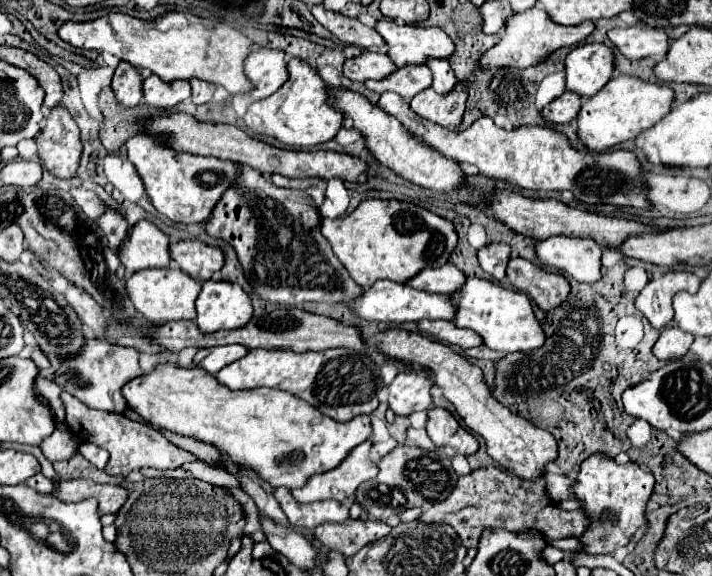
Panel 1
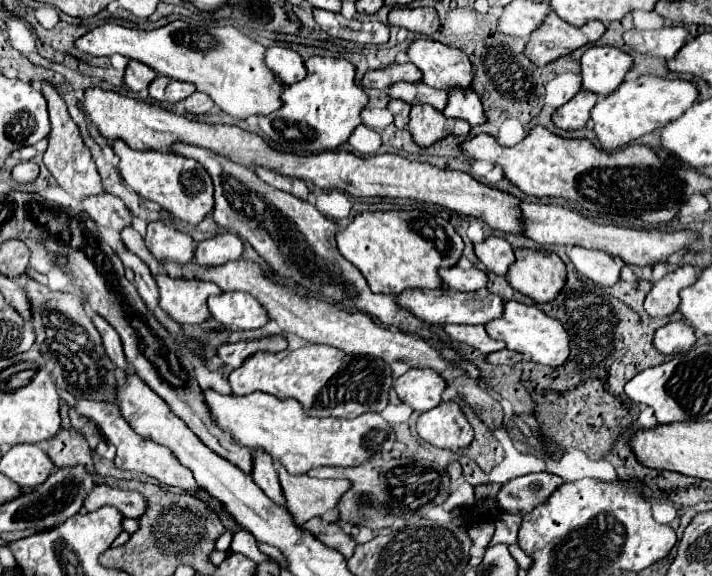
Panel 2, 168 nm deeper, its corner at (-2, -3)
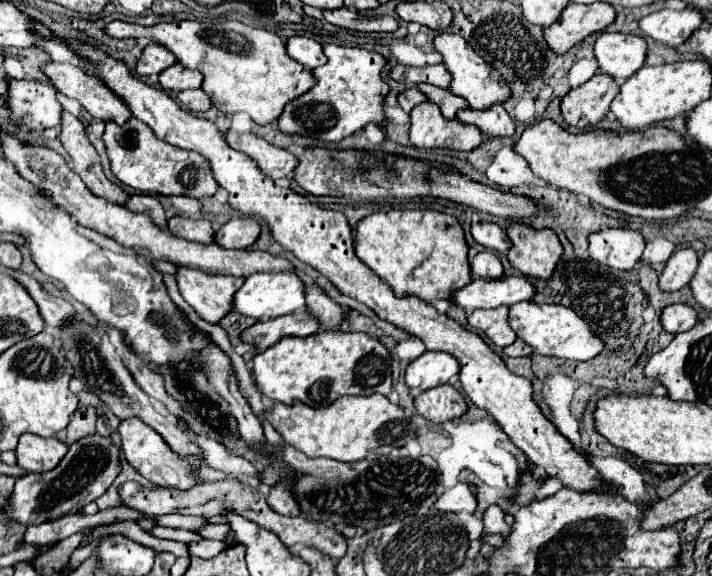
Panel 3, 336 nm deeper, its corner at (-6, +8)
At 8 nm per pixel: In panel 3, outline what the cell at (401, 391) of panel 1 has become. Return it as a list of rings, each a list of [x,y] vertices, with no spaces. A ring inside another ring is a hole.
[[[427,351],[409,363],[405,371],[405,383],[413,391],[427,391],[445,385],[459,373],[459,361],[447,353]]]

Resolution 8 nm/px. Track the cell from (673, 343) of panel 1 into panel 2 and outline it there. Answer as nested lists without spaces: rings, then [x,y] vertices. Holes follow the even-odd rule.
[[[669,322],[661,326],[655,332],[653,346],[661,354],[673,354],[673,352],[687,352],[695,344],[695,334],[691,324],[687,322]]]

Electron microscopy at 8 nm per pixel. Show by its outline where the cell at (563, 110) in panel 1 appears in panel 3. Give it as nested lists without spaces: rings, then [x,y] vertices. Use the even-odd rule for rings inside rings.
[[[593,75],[585,85],[571,89],[561,99],[561,113],[565,117],[565,123],[577,129],[595,125],[605,117],[617,93],[619,87],[609,75]]]

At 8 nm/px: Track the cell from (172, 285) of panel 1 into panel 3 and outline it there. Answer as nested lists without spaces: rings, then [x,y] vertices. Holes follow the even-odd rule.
[[[177,269],[177,287],[181,297],[195,309],[195,313],[211,323],[219,323],[233,303],[235,291],[243,279],[231,275],[209,275],[195,269]]]

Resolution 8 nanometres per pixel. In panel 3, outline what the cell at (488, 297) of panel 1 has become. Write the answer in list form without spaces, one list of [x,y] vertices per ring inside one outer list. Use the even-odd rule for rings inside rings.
[[[521,301],[519,305],[511,305],[509,309],[509,325],[527,345],[531,345],[537,353],[549,357],[561,357],[571,361],[589,361],[603,351],[603,343],[595,337],[589,325],[575,315],[573,309],[563,305],[547,305],[547,303],[533,303]]]

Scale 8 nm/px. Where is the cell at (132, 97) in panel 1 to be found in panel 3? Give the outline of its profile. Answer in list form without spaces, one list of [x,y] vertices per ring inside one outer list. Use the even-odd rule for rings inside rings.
[[[149,43],[149,45],[143,49],[141,57],[137,59],[135,71],[137,71],[139,77],[145,77],[145,75],[161,73],[163,69],[171,67],[171,63],[175,63],[175,61],[177,61],[175,55],[169,53],[165,47],[161,47],[161,45],[157,45],[157,43]]]

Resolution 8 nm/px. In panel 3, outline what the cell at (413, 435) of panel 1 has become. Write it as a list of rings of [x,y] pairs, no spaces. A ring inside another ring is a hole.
[[[457,483],[453,487],[449,487],[443,497],[437,499],[435,507],[439,511],[453,511],[453,513],[475,513],[477,509],[477,499],[475,495],[469,491],[469,487],[465,483]]]

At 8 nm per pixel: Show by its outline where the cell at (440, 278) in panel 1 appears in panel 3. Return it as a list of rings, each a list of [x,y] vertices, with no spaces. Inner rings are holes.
[[[483,251],[483,253],[477,253],[471,261],[471,275],[475,277],[503,277],[503,267],[501,267],[501,261],[497,259],[495,253],[489,253],[489,251]]]

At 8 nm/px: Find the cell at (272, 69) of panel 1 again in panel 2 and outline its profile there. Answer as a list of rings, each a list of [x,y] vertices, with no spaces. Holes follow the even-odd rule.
[[[279,46],[267,48],[265,62],[283,80],[285,86],[295,84],[307,76],[303,56],[291,48],[283,48],[283,46],[281,48]]]

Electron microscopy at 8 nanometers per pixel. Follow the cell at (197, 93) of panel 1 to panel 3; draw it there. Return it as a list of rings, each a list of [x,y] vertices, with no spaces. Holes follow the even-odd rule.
[[[187,89],[179,93],[179,103],[193,111],[193,113],[203,113],[211,107],[211,99],[207,97],[207,93],[203,93],[203,89]]]

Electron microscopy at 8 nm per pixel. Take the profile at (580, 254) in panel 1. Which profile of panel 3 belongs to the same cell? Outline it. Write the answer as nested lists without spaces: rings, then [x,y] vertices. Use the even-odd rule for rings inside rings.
[[[607,229],[589,235],[589,257],[613,269],[631,269],[645,249],[641,233],[629,229]]]

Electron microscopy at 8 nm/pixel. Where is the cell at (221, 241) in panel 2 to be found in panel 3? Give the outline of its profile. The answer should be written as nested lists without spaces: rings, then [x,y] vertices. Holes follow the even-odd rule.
[[[233,217],[215,231],[215,243],[223,249],[247,249],[259,237],[259,223],[251,217]]]

